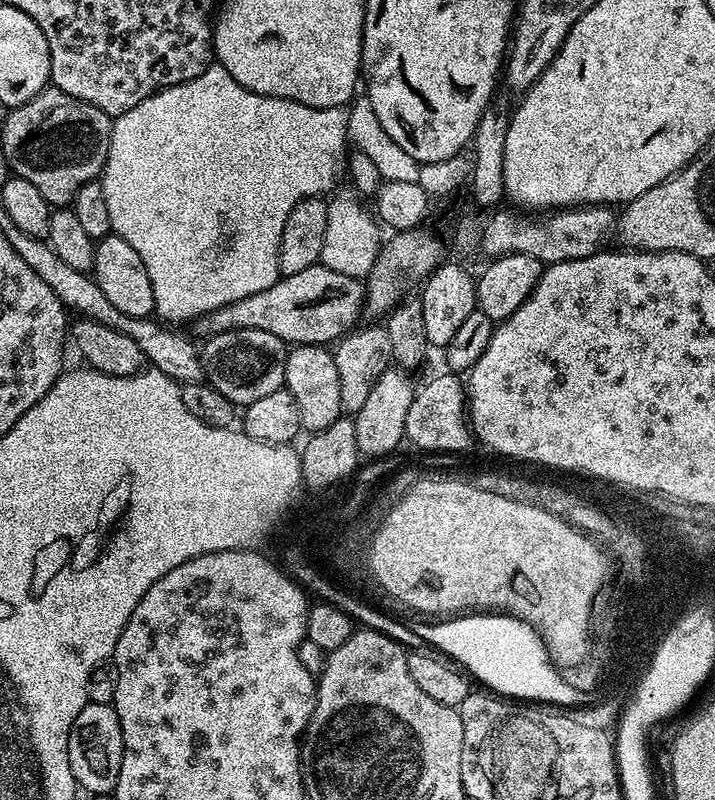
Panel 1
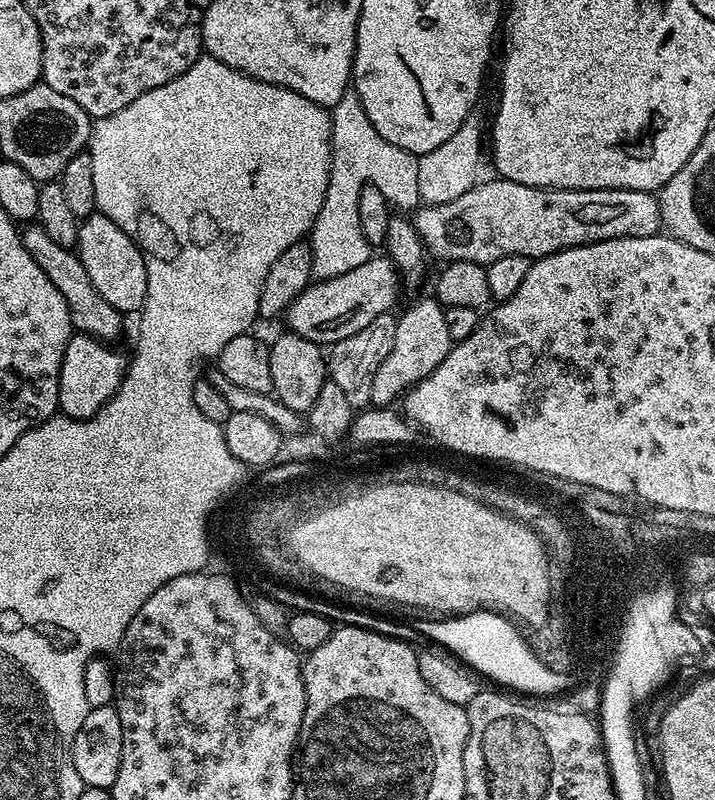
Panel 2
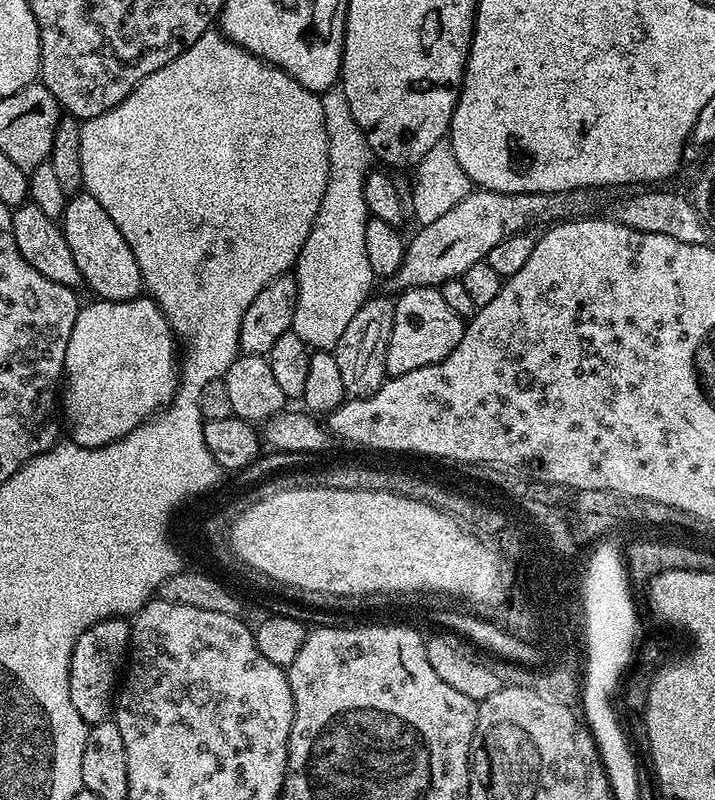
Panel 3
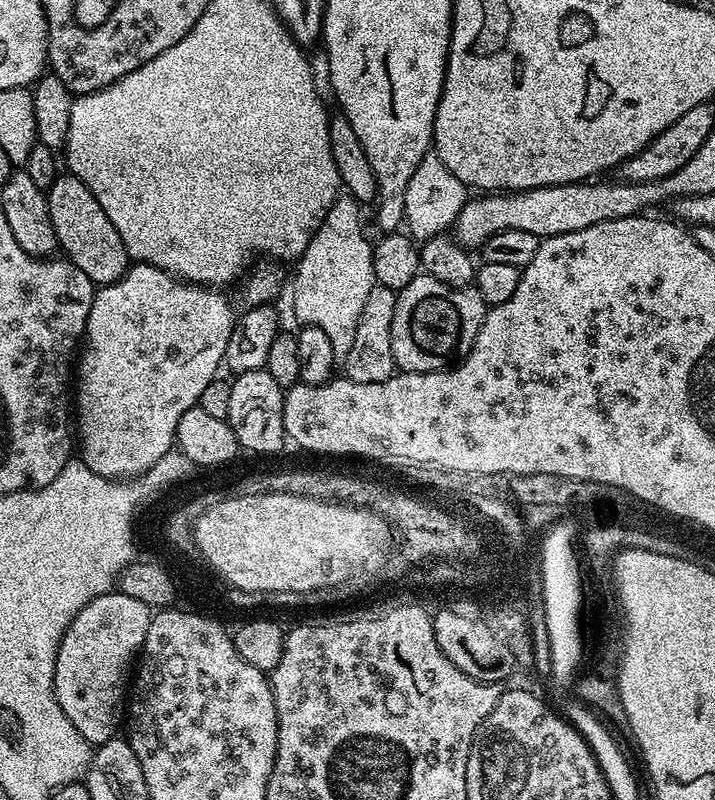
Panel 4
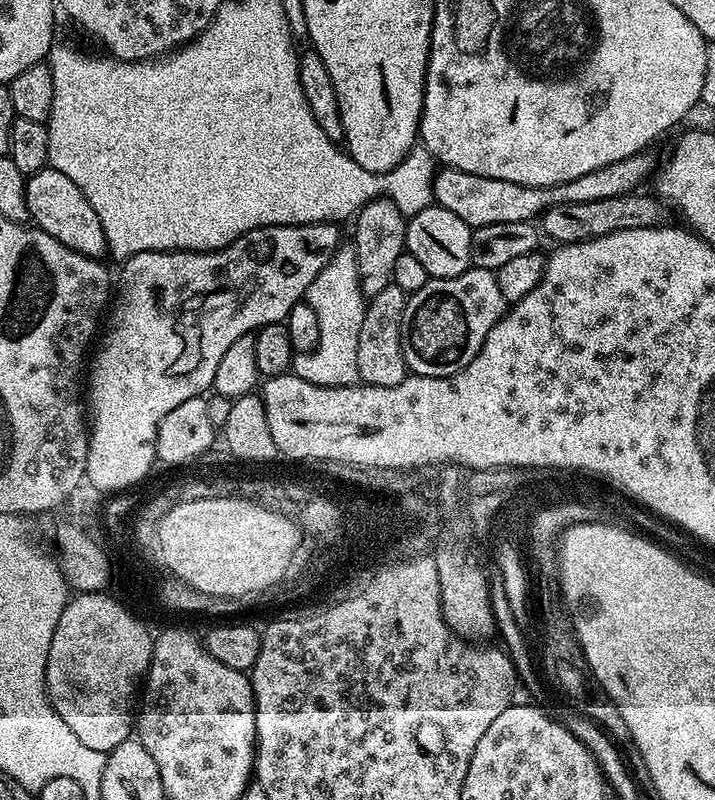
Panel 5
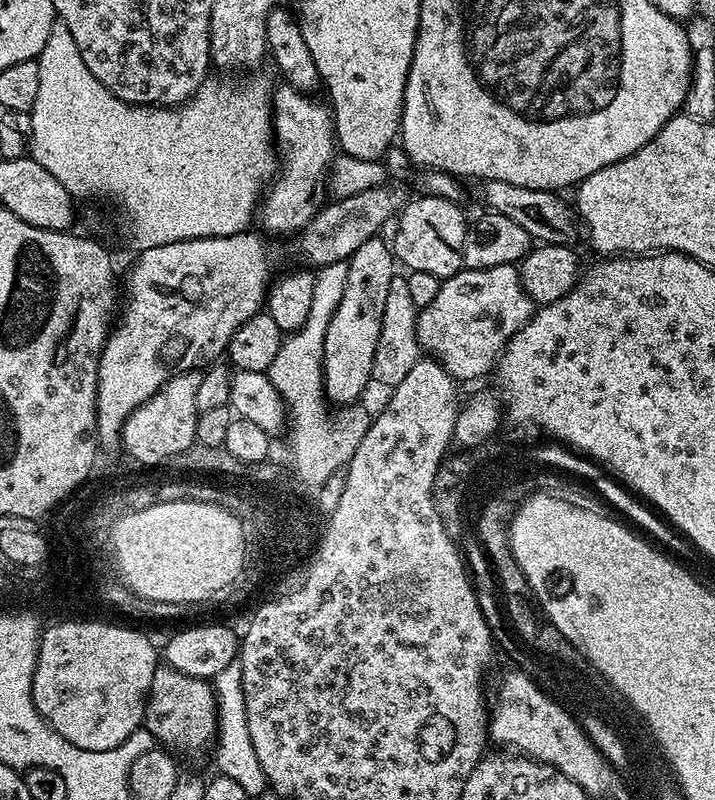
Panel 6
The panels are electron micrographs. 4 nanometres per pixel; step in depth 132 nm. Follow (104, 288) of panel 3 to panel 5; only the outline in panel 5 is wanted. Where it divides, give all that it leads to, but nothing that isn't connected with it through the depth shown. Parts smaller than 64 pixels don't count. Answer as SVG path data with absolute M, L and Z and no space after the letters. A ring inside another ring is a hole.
M46 166L25 179L24 189L28 215L35 227L50 234L50 238L58 238L62 246L83 256L100 258L107 253L106 234L102 230L102 222L98 222L98 214L94 214L94 206L86 202L86 194L82 194L82 190L78 190L78 186L74 186L66 174Z

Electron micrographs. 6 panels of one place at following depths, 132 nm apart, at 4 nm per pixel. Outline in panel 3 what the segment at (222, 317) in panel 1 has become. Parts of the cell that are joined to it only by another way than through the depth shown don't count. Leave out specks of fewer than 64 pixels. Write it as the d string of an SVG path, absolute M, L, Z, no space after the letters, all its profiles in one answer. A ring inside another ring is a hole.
M473 190L458 206L446 210L442 218L417 227L412 240L407 241L402 258L394 277L397 289L434 288L447 282L463 278L466 270L479 260L487 260L493 246L502 238L525 231L527 224L551 225L565 218L580 218L587 215L596 200L591 191L578 192L535 192L534 194L506 194Z

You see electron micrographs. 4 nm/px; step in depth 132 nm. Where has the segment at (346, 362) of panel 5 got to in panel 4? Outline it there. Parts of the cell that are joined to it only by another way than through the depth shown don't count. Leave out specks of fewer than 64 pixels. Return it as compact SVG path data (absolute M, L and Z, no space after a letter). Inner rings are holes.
M337 196L334 206L322 218L322 226L310 238L306 250L295 261L296 277L292 280L292 312L301 325L318 326L330 338L337 361L344 361L354 343L354 330L362 315L366 294L376 282L372 265L371 239L364 237L360 225L361 205L353 196Z

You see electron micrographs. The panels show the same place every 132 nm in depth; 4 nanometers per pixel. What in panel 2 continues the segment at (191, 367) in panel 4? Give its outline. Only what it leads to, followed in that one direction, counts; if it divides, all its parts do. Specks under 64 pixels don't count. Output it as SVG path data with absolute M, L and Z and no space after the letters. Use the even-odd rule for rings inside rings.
M73 334L64 351L62 370L58 382L59 411L72 420L88 420L100 411L103 404L124 381L126 356L115 352L115 347L98 342L92 336Z

